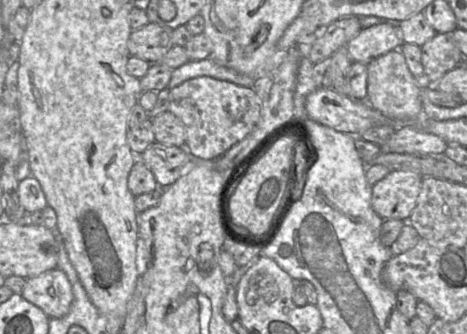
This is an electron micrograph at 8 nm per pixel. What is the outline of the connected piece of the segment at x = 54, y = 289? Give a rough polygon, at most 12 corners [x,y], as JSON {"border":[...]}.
{"border":[[59,268],[26,279],[21,296],[49,318],[73,301]]}

